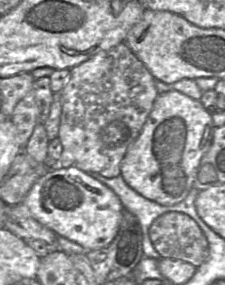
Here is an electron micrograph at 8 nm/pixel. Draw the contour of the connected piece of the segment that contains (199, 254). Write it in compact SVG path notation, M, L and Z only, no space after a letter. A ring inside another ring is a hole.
M167 212L156 218L149 228L149 237L161 258L188 262L196 268L209 255L209 242L188 215Z

